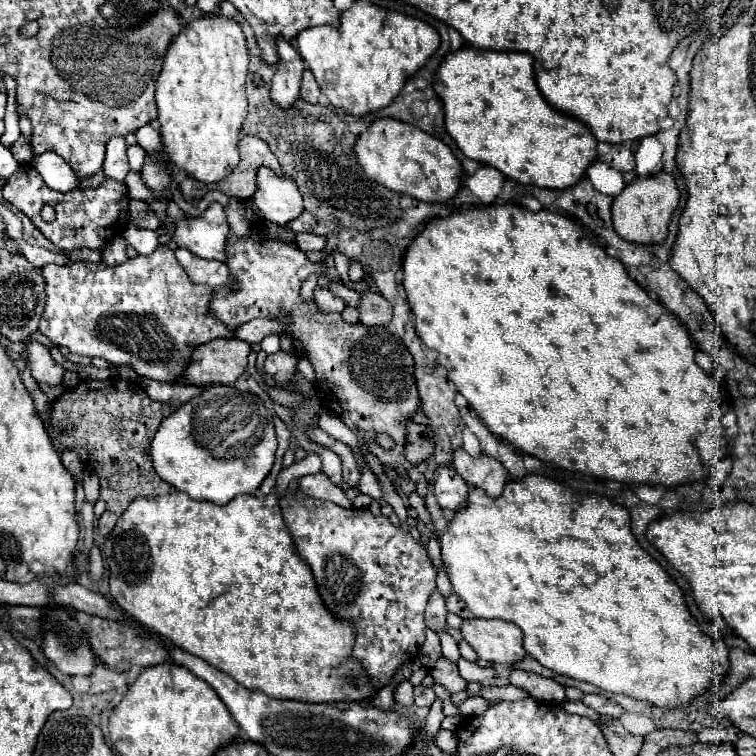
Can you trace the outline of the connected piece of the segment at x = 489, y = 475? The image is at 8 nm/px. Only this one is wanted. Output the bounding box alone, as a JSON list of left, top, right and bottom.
[452,448,508,498]

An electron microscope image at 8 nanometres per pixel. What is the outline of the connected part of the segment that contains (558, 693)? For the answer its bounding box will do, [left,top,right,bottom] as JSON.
[508,670,566,704]

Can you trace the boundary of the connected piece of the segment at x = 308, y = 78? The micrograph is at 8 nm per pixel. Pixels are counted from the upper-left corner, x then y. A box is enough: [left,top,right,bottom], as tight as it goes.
[300,70,320,104]

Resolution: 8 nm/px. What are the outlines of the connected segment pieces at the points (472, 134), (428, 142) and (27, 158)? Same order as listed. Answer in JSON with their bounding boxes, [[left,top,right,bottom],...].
[[434,46,596,188],[354,118,462,202],[10,136,32,164]]

